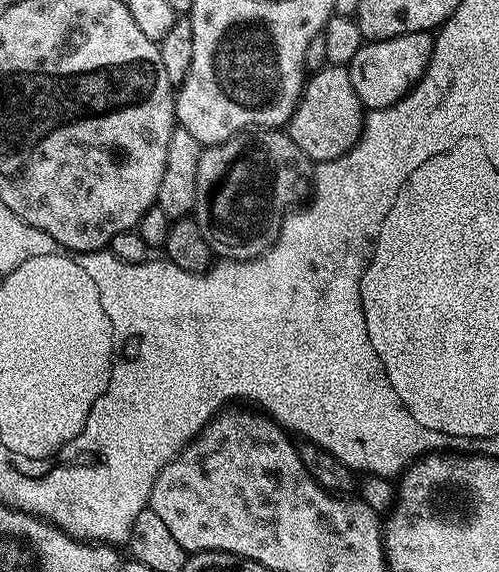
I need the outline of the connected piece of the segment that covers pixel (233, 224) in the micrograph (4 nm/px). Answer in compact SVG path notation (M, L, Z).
M276 129L242 131L227 139L221 146L225 153L225 161L221 161L221 173L213 173L213 181L205 181L205 185L213 185L213 189L205 189L199 194L200 200L209 204L209 213L213 216L211 241L218 258L254 261L276 243L281 234L281 224L285 222L291 210L300 206L310 196L315 165L290 139L288 132Z

